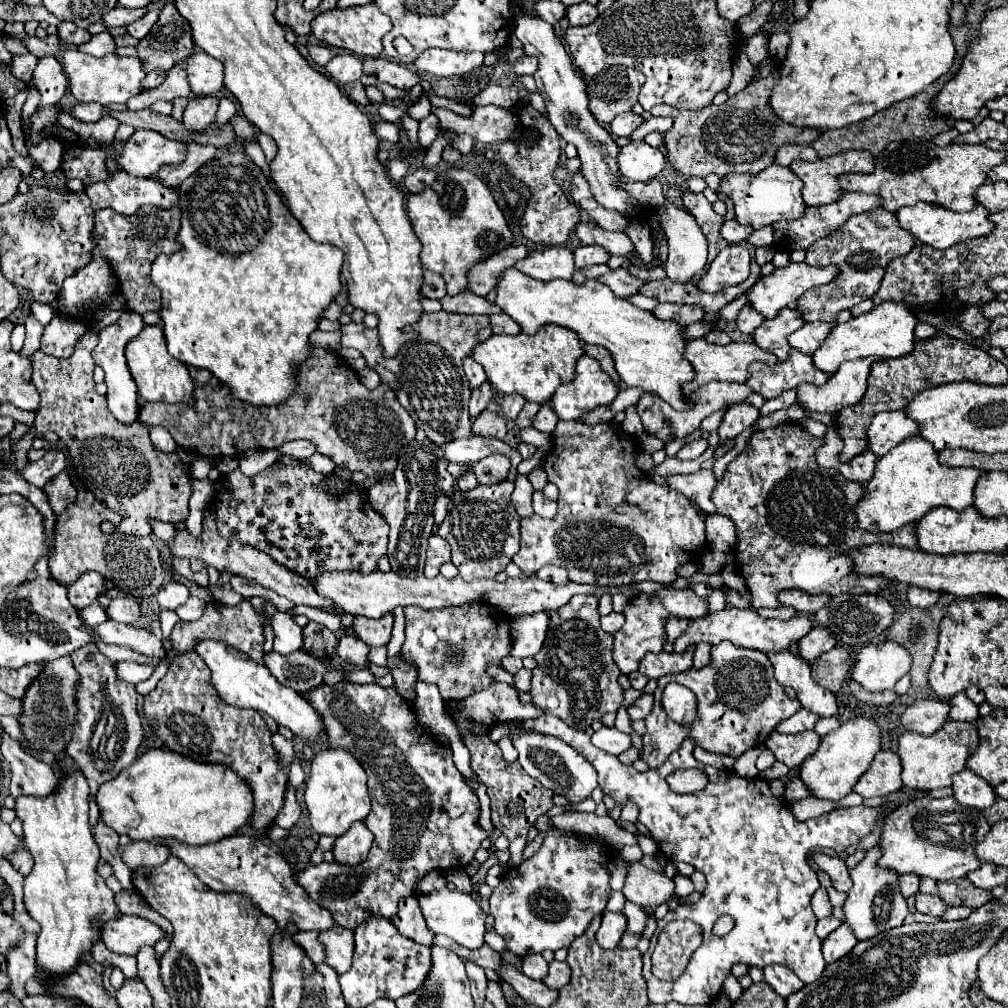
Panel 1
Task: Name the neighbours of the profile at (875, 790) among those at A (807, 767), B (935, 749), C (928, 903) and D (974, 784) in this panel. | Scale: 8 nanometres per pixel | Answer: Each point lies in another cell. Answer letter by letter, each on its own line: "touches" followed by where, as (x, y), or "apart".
A: touches (867, 769)
B: touches (900, 769)
C: apart
D: apart

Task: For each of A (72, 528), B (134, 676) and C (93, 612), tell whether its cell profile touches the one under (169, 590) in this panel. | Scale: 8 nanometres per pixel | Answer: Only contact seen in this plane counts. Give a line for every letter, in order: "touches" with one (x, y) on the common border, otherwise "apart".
A: touches (159, 589)
B: apart
C: apart

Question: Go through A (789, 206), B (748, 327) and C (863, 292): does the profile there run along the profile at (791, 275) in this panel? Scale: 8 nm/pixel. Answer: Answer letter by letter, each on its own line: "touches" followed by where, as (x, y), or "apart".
A: apart
B: touches (756, 311)
C: touches (821, 284)

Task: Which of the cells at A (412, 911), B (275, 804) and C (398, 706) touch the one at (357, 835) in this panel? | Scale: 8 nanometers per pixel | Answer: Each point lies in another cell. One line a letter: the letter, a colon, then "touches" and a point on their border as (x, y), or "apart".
A: apart
B: apart
C: touches (368, 851)

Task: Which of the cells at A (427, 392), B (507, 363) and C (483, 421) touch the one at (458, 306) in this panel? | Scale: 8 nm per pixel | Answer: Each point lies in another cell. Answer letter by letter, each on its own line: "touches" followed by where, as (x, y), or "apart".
A: touches (464, 313)
B: apart
C: apart

